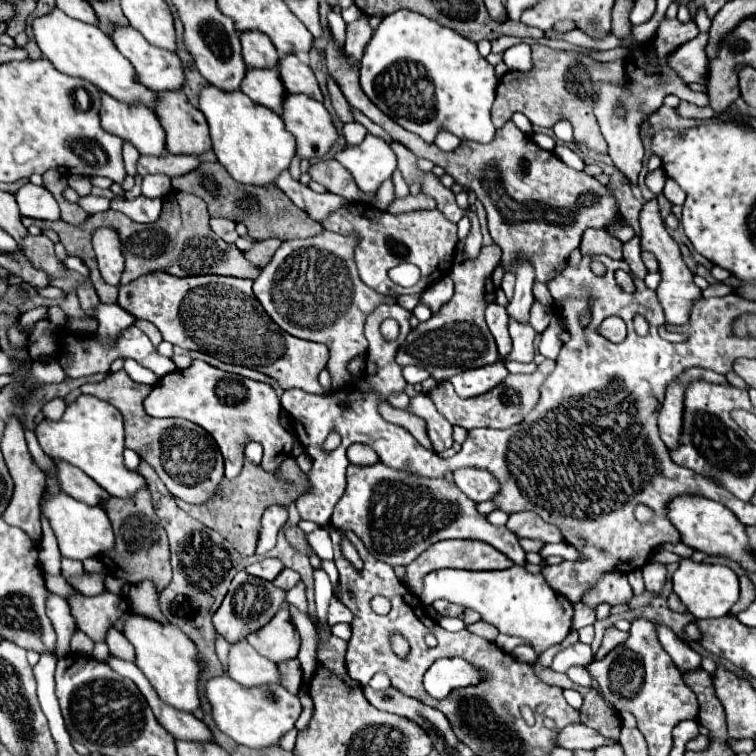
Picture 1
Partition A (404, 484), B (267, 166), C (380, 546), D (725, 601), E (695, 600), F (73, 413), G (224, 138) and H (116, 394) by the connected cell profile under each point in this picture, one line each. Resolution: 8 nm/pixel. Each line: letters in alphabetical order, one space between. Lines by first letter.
A C
B G
D E
F
H

